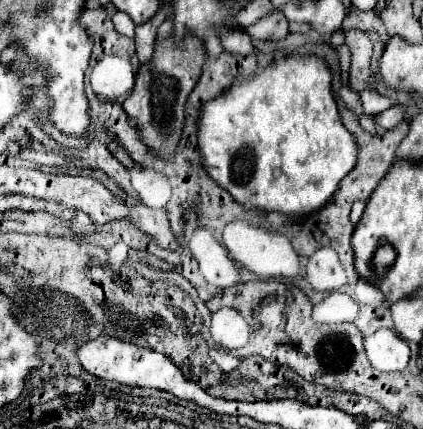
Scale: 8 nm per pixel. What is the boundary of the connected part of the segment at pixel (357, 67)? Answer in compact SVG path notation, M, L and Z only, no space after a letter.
M347 31L345 45L351 49L351 67L349 67L349 85L353 91L361 93L371 83L371 55L373 43L363 31Z

